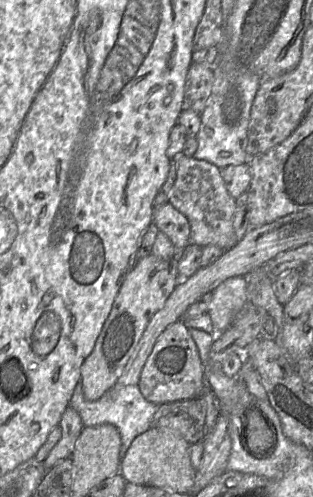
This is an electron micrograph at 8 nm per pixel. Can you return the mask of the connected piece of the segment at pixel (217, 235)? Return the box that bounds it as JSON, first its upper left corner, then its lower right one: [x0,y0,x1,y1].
[168,155,239,251]

